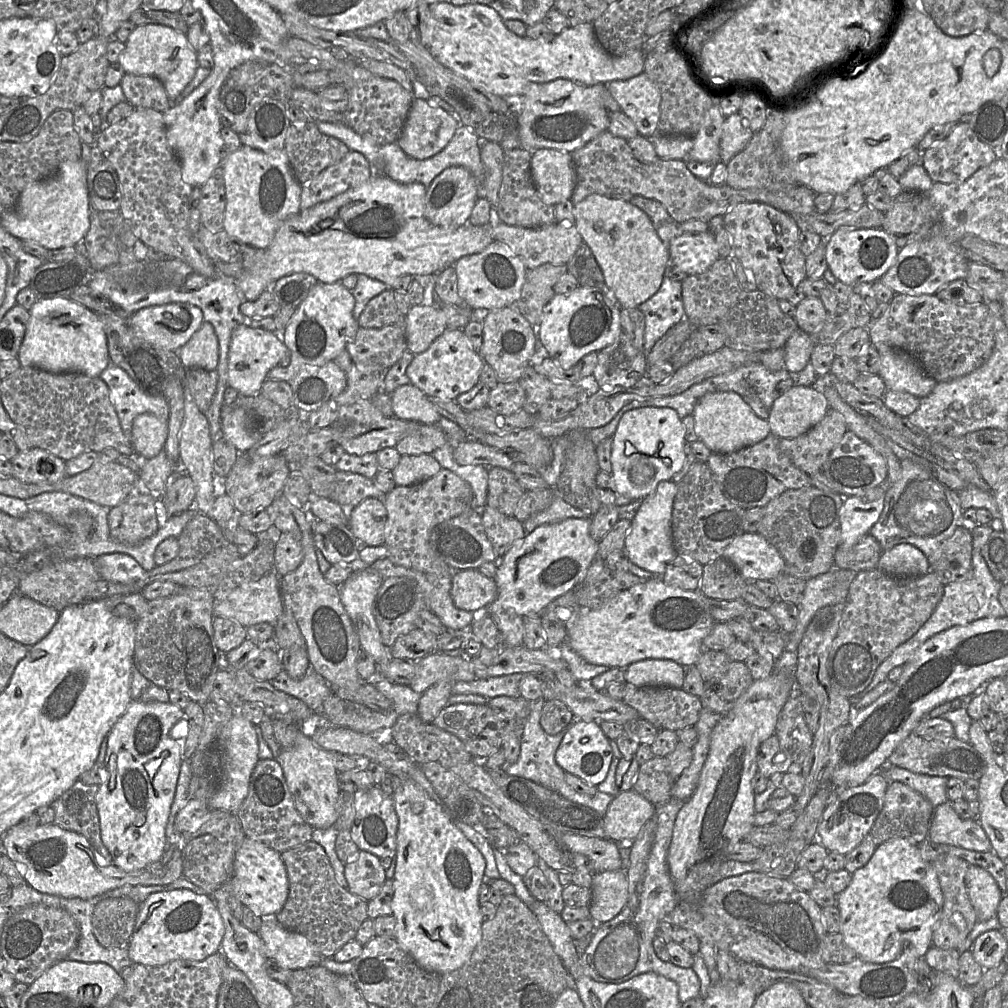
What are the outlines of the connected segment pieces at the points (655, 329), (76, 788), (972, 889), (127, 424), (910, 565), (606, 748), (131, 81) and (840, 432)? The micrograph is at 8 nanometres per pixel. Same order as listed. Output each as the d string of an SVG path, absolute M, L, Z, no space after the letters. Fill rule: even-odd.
M664 277L658 291L637 307L644 315L645 357L669 329L686 318L682 300L682 283Z
M76 780L73 785L63 792L51 804L55 812L54 823L65 830L74 831L83 835L89 843L96 849L107 863L112 863L112 856L104 845L100 834L100 820L96 805L96 794L99 785L87 785Z
M970 865L965 884L977 920L987 921L996 916L1003 893L993 876L980 866Z
M110 358L99 378L109 388L110 400L118 415L122 431L129 441L131 441L133 421L139 414L151 413L160 420L168 422L169 406L163 394L152 395L145 392Z
M901 543L889 550L884 550L877 568L894 576L919 576L930 571L925 554L908 543Z
M576 719L567 729L555 753L555 761L568 773L571 773L589 785L597 786L603 782L612 761L610 740L604 734L598 721Z
M125 74L120 86L126 101L134 108L149 108L161 113L170 109L172 101L156 77Z
M829 408L825 417L806 433L796 438L779 438L779 448L796 467L813 475L821 471L847 430L842 414Z

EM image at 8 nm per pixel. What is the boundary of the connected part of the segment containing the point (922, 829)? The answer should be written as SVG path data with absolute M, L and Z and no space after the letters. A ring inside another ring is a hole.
M897 781L891 782L886 789L883 807L870 830L870 835L876 845L893 838L904 838L917 845L928 835L934 809L923 795L908 785Z

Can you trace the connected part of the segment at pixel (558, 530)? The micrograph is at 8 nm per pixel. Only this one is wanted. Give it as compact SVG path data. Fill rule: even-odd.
M567 518L544 524L516 541L496 563L494 582L497 595L484 608L473 611L474 621L497 612L536 616L555 598L578 587L597 558L598 542L589 533L591 518Z

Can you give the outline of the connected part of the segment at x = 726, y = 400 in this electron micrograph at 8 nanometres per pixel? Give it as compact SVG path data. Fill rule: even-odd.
M712 392L702 396L692 413L695 433L712 453L732 453L764 440L771 432L767 420L759 418L736 392Z

